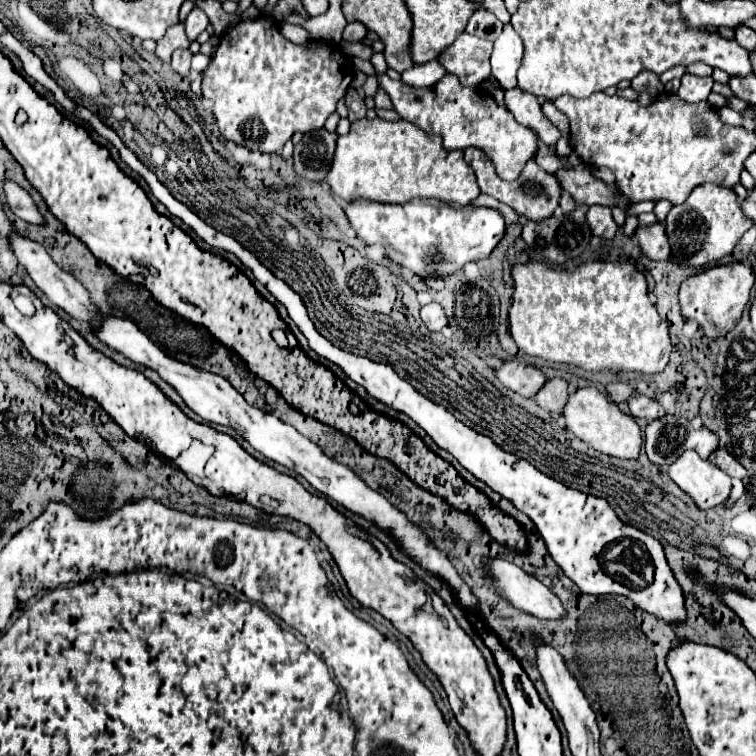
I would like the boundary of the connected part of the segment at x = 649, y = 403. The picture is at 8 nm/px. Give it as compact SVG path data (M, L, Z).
M635 392L635 396L631 396L631 400L627 400L627 404L629 404L629 410L635 418L655 420L655 418L661 418L665 414L665 410L661 408L661 404L657 400L647 398L643 394L637 394L637 392Z

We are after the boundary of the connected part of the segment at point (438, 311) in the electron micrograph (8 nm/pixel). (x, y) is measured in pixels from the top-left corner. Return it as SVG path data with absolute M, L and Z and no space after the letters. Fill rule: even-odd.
M431 302L427 306L421 308L421 320L425 322L425 326L429 330L441 330L443 326L447 326L447 316L445 316L445 310L441 304L437 302Z

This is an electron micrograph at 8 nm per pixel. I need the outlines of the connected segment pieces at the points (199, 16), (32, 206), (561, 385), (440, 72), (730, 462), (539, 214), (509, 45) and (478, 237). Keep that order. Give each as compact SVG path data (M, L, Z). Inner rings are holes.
M193 8L185 20L185 30L187 30L187 38L195 40L205 28L209 26L209 18L201 8Z
M5 182L5 198L7 198L7 204L9 208L19 216L23 218L25 222L29 224L45 224L45 218L43 214L39 212L37 204L33 202L33 198L21 188L17 186L15 182Z
M551 378L535 396L535 402L553 412L553 414L561 414L565 404L567 404L567 396L569 396L569 384L563 378Z
M431 60L431 62L417 64L417 66L409 68L409 70L405 70L405 72L401 74L401 78L403 78L409 86L421 88L421 86L437 84L445 74L447 74L447 70L439 64L439 60Z
M725 448L715 450L709 456L709 462L713 462L715 466L719 466L723 472L727 472L731 478L747 478L747 470L737 462L737 458L733 458Z
M467 148L465 150L465 162L475 170L477 174L477 182L479 182L479 188L483 194L489 194L489 196L495 196L497 200L509 204L519 216L527 218L527 220L543 220L543 218L549 218L557 206L559 206L559 194L561 194L561 188L555 180L553 174L547 174L543 168L539 168L535 164L535 160L529 160L527 166L523 168L521 176L513 182L503 182L499 180L499 176L495 174L495 166L493 162L485 156L483 150L479 148Z
M505 26L501 36L495 40L495 48L491 54L491 68L497 82L507 90L517 86L517 68L523 58L523 42L513 26Z
M415 198L399 206L351 200L345 204L345 214L357 236L367 244L383 244L395 264L419 278L453 274L471 260L487 258L505 234L505 218L493 208L459 206L427 198Z

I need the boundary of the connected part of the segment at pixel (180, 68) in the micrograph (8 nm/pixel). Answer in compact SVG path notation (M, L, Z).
M175 50L171 66L181 76L187 76L189 74L189 66L191 66L191 52L189 50Z

